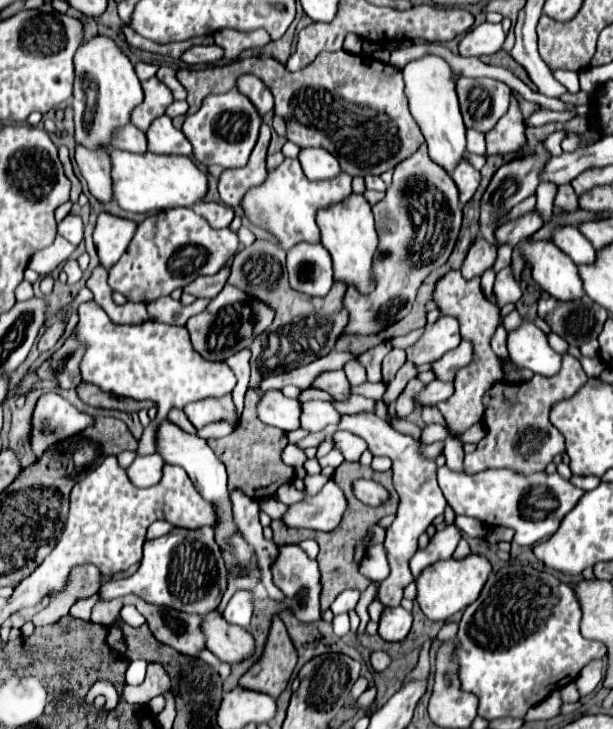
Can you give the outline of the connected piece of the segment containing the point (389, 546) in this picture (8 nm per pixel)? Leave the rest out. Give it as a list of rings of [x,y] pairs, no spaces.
[[[356,413],[356,415],[342,415],[338,425],[328,425],[328,429],[324,429],[322,433],[310,433],[308,437],[304,437],[298,445],[302,449],[306,447],[318,447],[320,441],[324,441],[328,435],[332,435],[338,429],[346,429],[356,433],[358,437],[362,437],[368,443],[368,449],[374,455],[384,455],[392,459],[392,471],[394,471],[394,489],[400,495],[400,507],[396,513],[394,523],[386,529],[386,541],[384,541],[384,549],[386,549],[386,557],[390,563],[390,575],[380,581],[378,587],[378,601],[384,607],[398,607],[402,601],[402,591],[406,585],[410,585],[414,581],[410,569],[408,569],[408,561],[410,557],[416,553],[418,549],[418,537],[426,531],[426,527],[434,521],[434,517],[444,513],[444,495],[436,483],[436,463],[428,461],[420,455],[420,443],[416,439],[412,439],[410,435],[402,435],[396,429],[392,429],[386,421],[378,419],[374,413]]]

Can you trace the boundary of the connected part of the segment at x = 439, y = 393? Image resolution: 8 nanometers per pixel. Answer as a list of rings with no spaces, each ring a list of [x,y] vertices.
[[[436,379],[436,381],[430,381],[430,383],[422,389],[422,393],[414,395],[414,403],[420,405],[420,407],[436,405],[436,403],[448,399],[452,393],[454,393],[454,383],[452,383],[452,381],[444,383],[444,381],[438,381],[438,379]]]

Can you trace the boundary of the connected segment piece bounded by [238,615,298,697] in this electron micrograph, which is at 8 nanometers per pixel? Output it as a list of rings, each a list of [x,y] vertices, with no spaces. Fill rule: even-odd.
[[[274,615],[262,657],[240,677],[238,683],[244,689],[278,697],[290,681],[290,675],[296,667],[296,659],[298,655],[286,633],[286,627],[280,617]]]

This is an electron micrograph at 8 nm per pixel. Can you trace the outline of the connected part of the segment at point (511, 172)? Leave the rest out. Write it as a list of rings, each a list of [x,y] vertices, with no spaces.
[[[540,143],[534,157],[514,159],[514,161],[502,165],[502,167],[494,173],[494,177],[492,177],[492,181],[490,181],[490,185],[488,185],[488,189],[486,189],[484,195],[482,195],[482,203],[480,203],[480,235],[482,235],[486,241],[490,241],[492,245],[498,247],[498,257],[496,257],[496,263],[494,263],[494,271],[500,271],[500,269],[508,267],[508,265],[510,265],[510,255],[512,255],[512,247],[510,247],[510,245],[498,245],[498,241],[494,241],[494,231],[496,231],[496,227],[498,227],[498,221],[500,221],[504,215],[508,215],[514,205],[518,205],[520,201],[524,201],[524,199],[530,197],[532,193],[536,193],[536,187],[538,187],[538,183],[540,183],[538,175],[540,175],[540,171],[542,171],[542,165],[544,165],[548,159],[550,159],[550,153],[548,153],[548,151],[544,149],[544,145]]]

